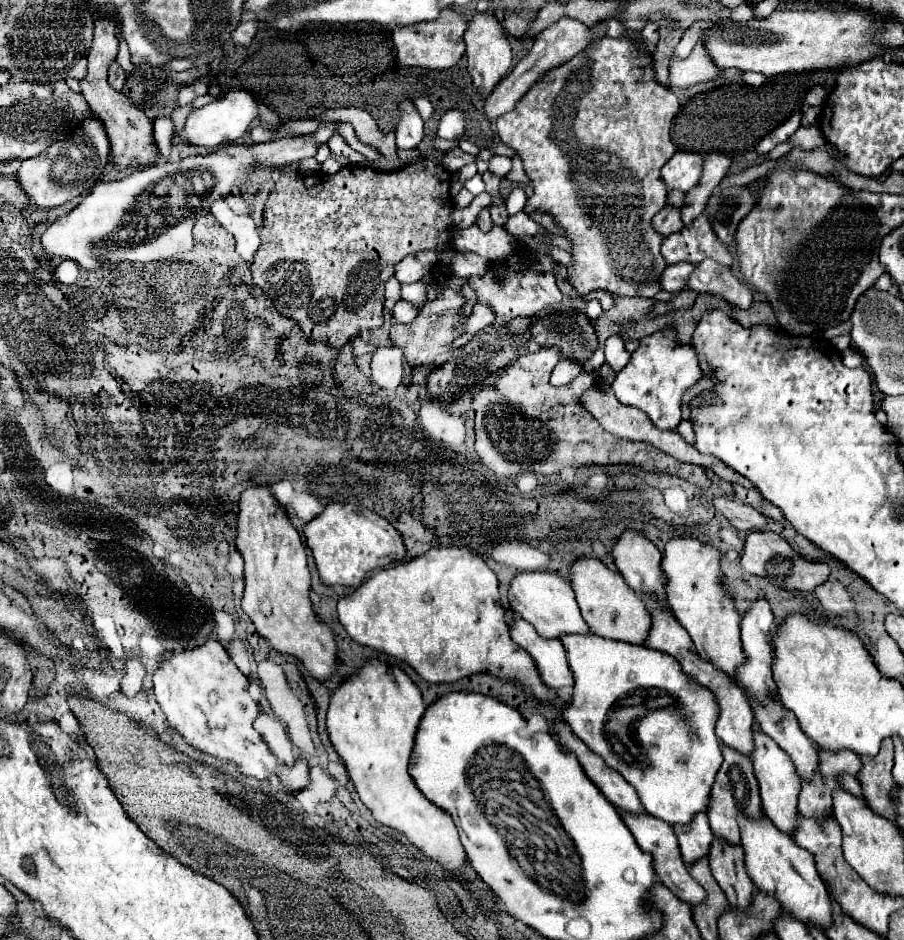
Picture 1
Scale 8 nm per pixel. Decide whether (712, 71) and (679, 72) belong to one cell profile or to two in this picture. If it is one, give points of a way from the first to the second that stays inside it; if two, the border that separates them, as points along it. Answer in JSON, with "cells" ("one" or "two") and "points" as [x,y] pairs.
{"cells":"one","points":[[695,70]]}

